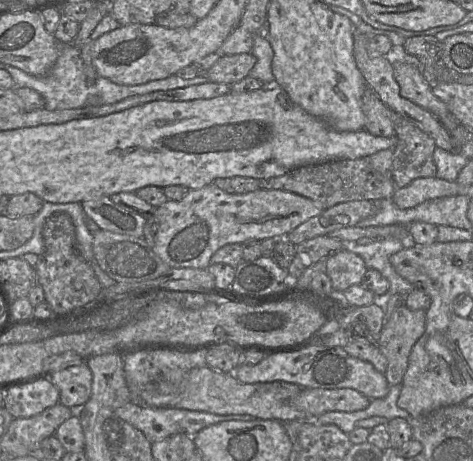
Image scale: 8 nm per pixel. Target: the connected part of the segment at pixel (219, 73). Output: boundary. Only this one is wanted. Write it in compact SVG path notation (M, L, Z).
M252 53L222 55L208 71L199 74L205 74L209 82L232 85L247 77L256 62L257 58Z

